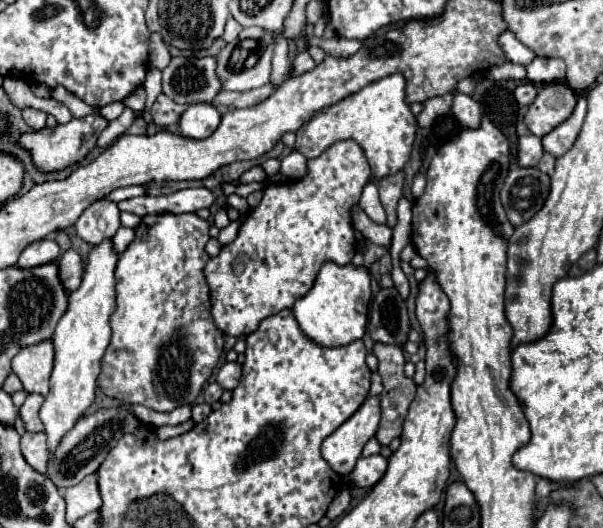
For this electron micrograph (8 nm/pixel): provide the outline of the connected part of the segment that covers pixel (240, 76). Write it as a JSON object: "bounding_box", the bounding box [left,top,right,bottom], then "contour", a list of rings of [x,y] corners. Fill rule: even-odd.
{"bounding_box":[216,28,274,92],"contour":[[[244,28],[240,32],[238,40],[244,38],[252,38],[258,42],[260,46],[260,54],[258,54],[258,62],[254,68],[248,70],[240,70],[234,72],[232,68],[228,68],[228,60],[230,60],[230,44],[218,54],[216,58],[216,74],[218,80],[222,84],[222,90],[230,90],[230,92],[246,92],[252,88],[260,88],[264,84],[268,84],[270,78],[270,70],[272,70],[272,54],[274,54],[274,38],[268,36],[266,32],[262,32],[262,28]]]}

